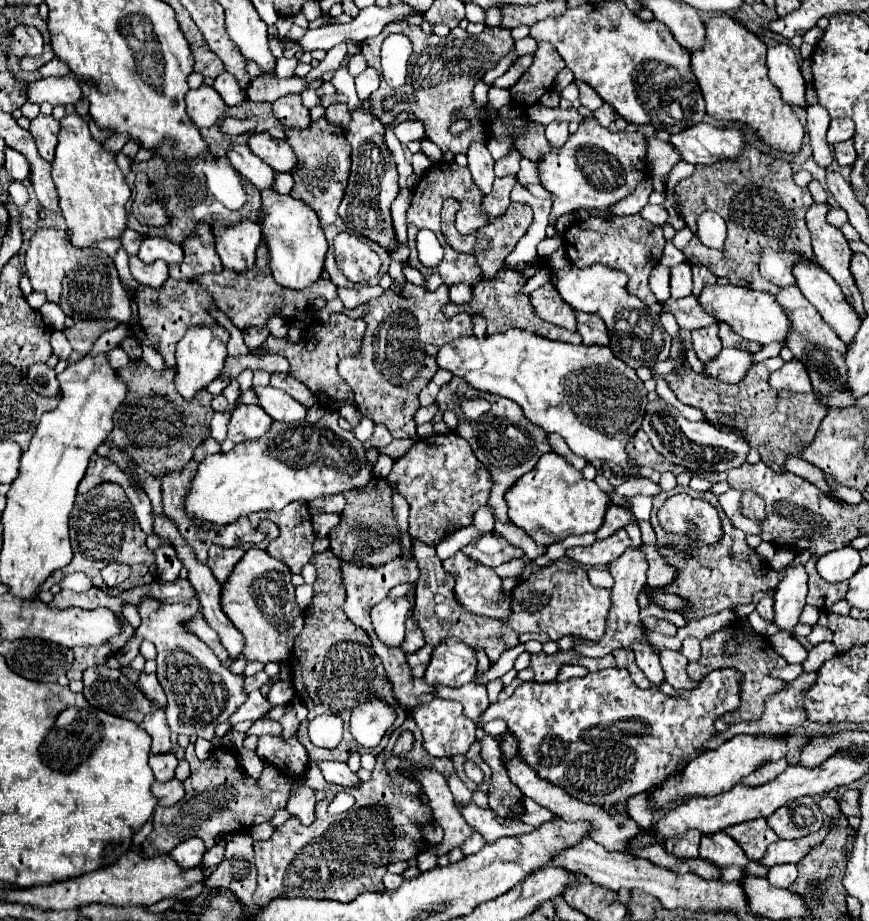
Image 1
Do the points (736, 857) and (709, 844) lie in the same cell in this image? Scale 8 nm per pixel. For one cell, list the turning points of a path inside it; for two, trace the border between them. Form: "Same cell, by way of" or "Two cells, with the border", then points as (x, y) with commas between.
Same cell, by way of (719, 856)

